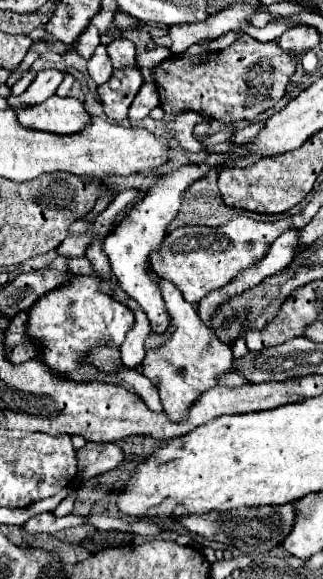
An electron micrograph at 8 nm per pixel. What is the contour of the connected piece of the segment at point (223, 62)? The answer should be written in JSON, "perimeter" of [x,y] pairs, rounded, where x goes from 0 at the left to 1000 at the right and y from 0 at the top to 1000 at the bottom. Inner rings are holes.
{"perimeter":[[[768,60],[743,64],[737,71],[724,71],[712,81],[687,88],[650,88],[650,92],[607,95],[607,98],[533,95],[477,116],[483,147],[495,161],[495,185],[508,188],[514,199],[557,199],[563,192],[601,192],[601,195],[632,199],[638,206],[669,206],[687,216],[712,216],[712,212],[755,209],[755,206],[780,209],[811,192],[824,192],[817,188],[824,174],[861,178],[879,168],[898,133],[916,123],[916,109],[923,109],[923,98],[904,98],[885,88],[873,88],[861,74],[805,74]]]}

